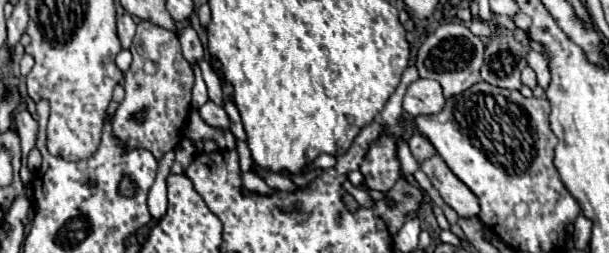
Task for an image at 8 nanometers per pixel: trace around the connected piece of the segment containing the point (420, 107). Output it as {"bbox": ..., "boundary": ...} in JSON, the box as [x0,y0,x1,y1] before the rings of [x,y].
{"bbox":[403,78,445,116],"boundary":[[[417,78],[415,82],[411,82],[403,98],[403,108],[411,116],[437,114],[443,110],[443,104],[445,98],[441,86],[437,86],[437,82],[427,78]]]}

